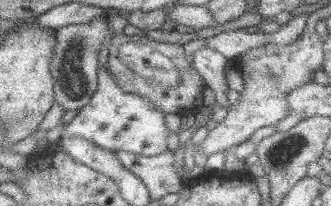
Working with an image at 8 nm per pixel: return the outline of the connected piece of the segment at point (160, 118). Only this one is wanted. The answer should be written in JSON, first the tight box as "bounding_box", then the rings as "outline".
{"bounding_box":[60,65,171,158],"outline":[[[107,65],[100,67],[98,76],[98,90],[93,99],[65,126],[60,139],[81,137],[111,152],[127,151],[148,158],[167,152],[171,133],[165,112],[145,96],[127,93]]]}

